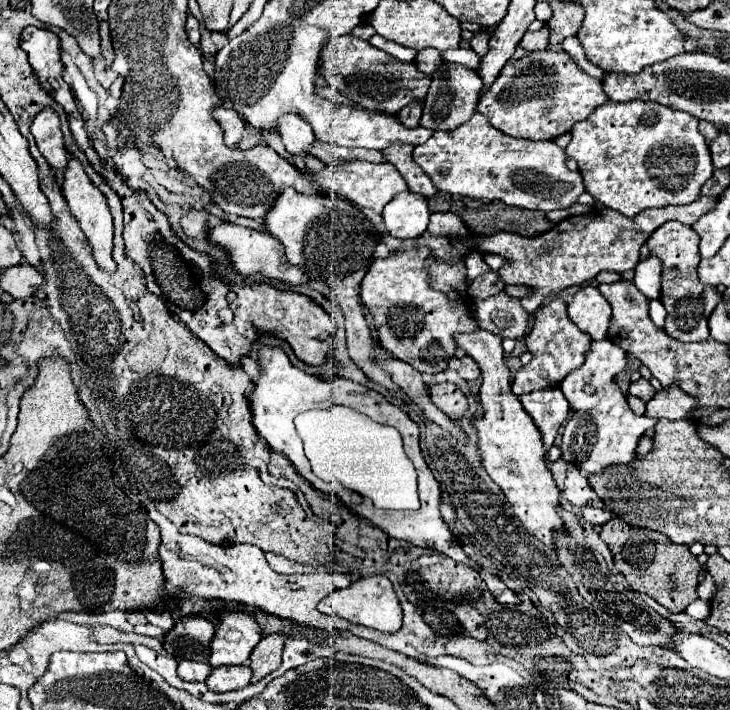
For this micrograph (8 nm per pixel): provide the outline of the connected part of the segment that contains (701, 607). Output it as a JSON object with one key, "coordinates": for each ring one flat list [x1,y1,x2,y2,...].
{"coordinates":[[699,598,699,600,691,602,685,612,687,612,691,618,695,618,695,620,705,620,705,618,709,616,709,602,705,602,705,600]]}

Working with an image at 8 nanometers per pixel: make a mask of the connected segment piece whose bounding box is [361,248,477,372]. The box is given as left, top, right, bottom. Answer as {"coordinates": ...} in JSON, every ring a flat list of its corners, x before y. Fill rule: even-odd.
{"coordinates":[[411,248,375,260,361,282,361,300,373,318,379,344,385,350,399,360,409,362,419,372,441,372,447,368,445,356,455,354,453,334,471,332,477,328,477,322,471,316,471,310,453,308,443,292,429,288,423,272,429,256,429,248]]}

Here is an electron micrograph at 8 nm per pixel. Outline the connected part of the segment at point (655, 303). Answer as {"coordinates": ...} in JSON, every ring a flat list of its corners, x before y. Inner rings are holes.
{"coordinates":[[651,300,649,302,649,316,653,320,653,324,657,324,657,328,665,326,665,308,659,300]]}

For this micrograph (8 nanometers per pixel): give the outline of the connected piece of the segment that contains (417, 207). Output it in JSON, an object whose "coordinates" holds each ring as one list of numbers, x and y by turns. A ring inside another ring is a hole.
{"coordinates":[[407,190,397,194,385,208,383,220,387,232,395,238,417,238,427,230,429,224,429,206,425,196,417,196,415,192]]}

